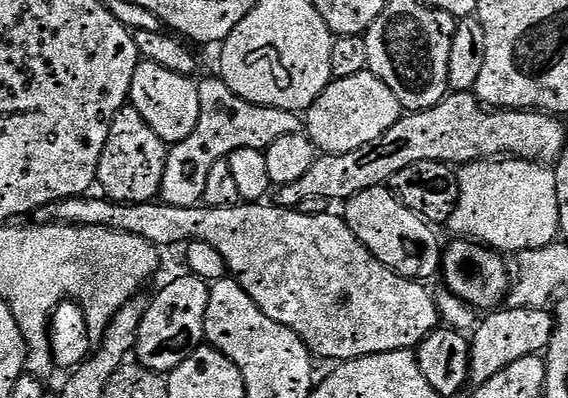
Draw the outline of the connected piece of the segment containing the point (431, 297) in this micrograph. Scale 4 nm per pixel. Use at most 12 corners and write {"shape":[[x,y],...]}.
{"shape":[[94,194],[42,222],[162,250],[203,240],[260,310],[333,362],[414,350],[435,293],[341,215]]}

